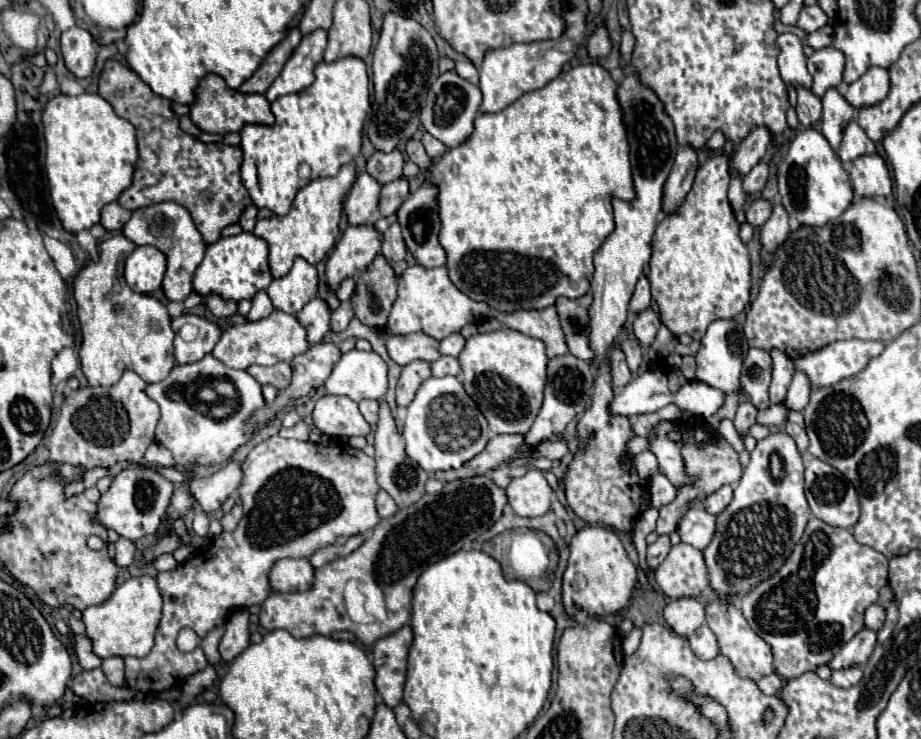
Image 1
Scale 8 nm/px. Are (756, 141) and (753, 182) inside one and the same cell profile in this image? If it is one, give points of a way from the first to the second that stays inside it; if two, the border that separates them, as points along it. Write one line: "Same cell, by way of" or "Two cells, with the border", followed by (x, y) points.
Two cells, with the border (743, 178), (762, 160)

